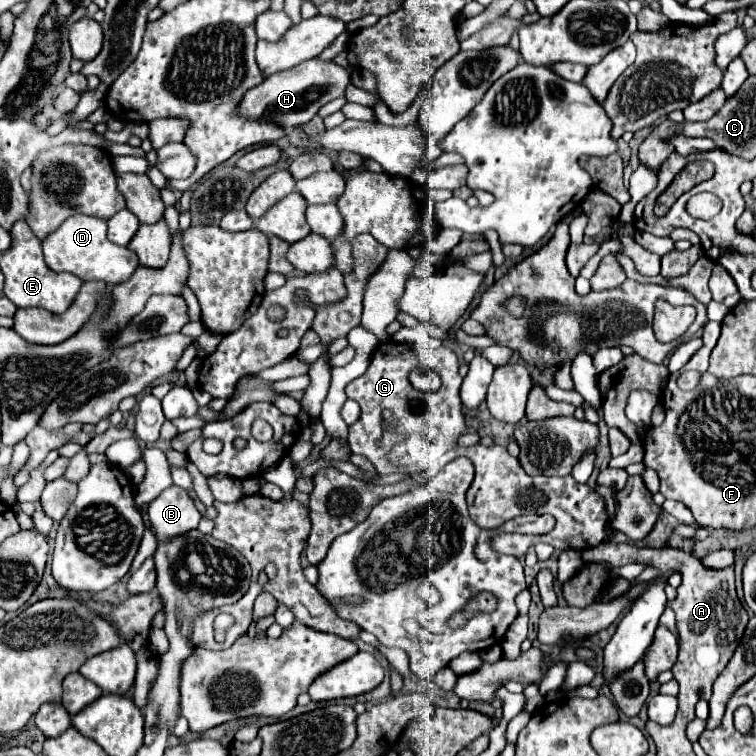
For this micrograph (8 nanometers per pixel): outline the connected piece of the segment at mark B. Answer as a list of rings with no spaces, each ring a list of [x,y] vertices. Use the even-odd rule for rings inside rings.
[[[181,487],[165,489],[155,501],[149,503],[149,521],[161,541],[185,535],[197,529],[201,513],[195,509],[189,493]]]

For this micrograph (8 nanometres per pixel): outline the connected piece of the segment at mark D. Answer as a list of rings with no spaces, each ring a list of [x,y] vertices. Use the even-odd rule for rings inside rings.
[[[77,213],[69,219],[65,219],[65,223],[57,231],[53,231],[49,239],[43,241],[43,253],[45,253],[47,267],[57,273],[61,273],[61,271],[73,273],[81,281],[101,279],[101,281],[107,281],[109,285],[127,281],[139,265],[137,255],[131,253],[127,247],[113,245],[107,239],[105,229],[107,229],[107,221],[99,219],[99,217],[89,217],[89,215]]]

